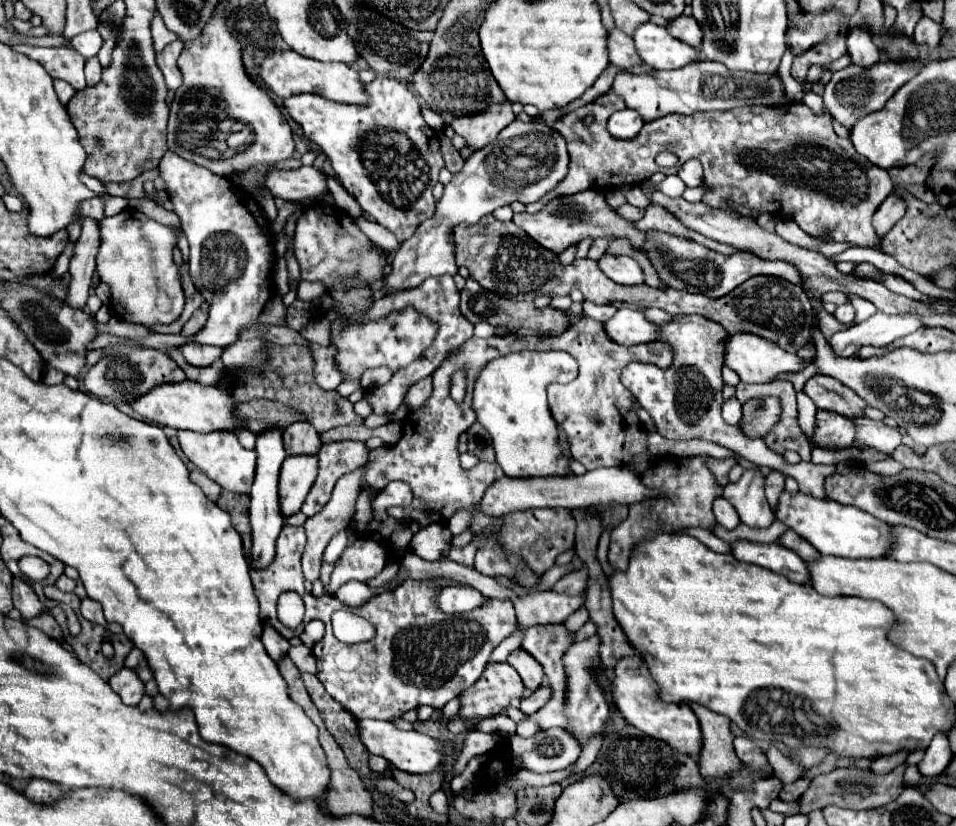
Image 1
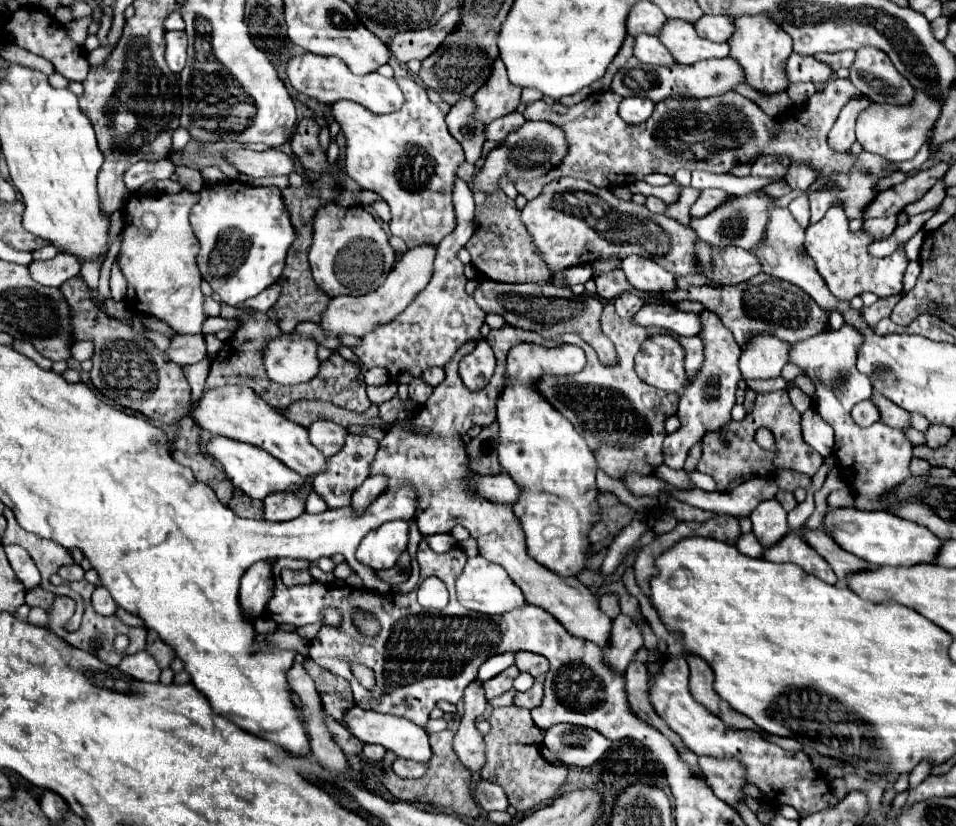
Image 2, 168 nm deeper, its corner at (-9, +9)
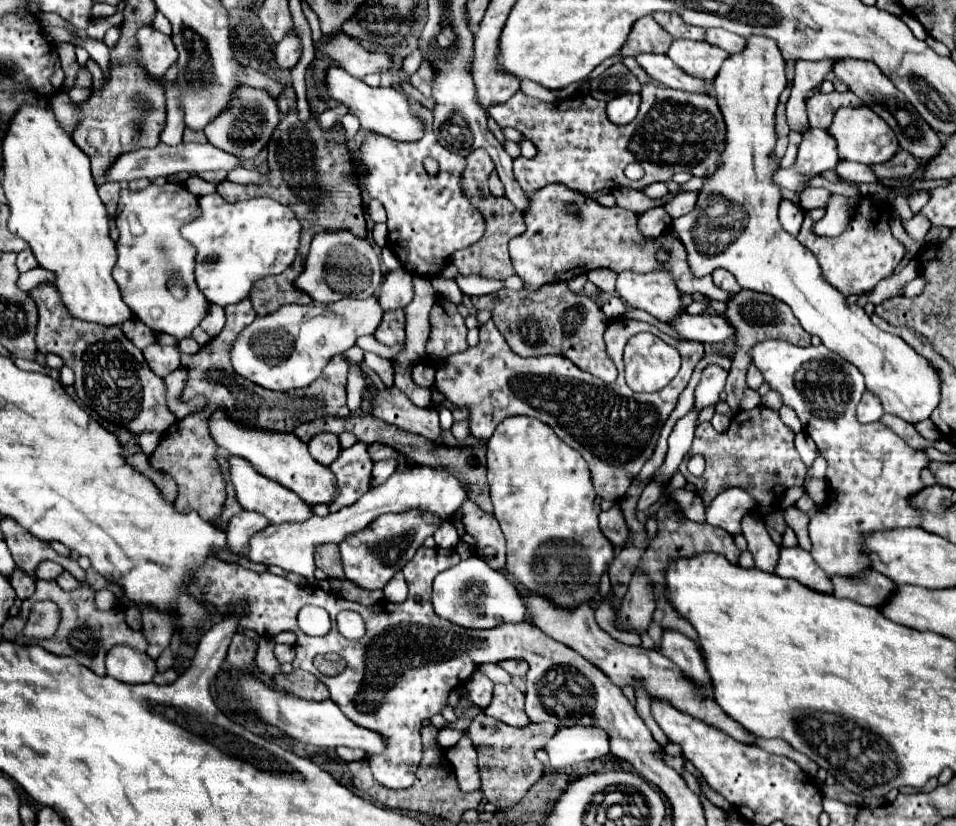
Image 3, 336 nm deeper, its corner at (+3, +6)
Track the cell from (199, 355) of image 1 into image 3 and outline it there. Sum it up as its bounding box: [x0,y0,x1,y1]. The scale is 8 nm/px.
[143,343,181,377]

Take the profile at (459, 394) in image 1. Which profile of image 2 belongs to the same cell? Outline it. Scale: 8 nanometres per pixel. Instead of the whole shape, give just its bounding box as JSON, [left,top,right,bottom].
[353,180,496,388]

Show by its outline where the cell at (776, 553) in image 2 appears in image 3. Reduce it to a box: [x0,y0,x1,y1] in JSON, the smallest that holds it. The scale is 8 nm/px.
[775,547,833,593]

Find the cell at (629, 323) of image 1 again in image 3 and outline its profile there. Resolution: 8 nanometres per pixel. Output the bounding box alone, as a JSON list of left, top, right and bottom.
[669,313,733,343]

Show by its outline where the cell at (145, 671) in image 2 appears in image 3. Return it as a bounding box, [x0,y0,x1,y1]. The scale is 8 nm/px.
[107,647,155,683]

